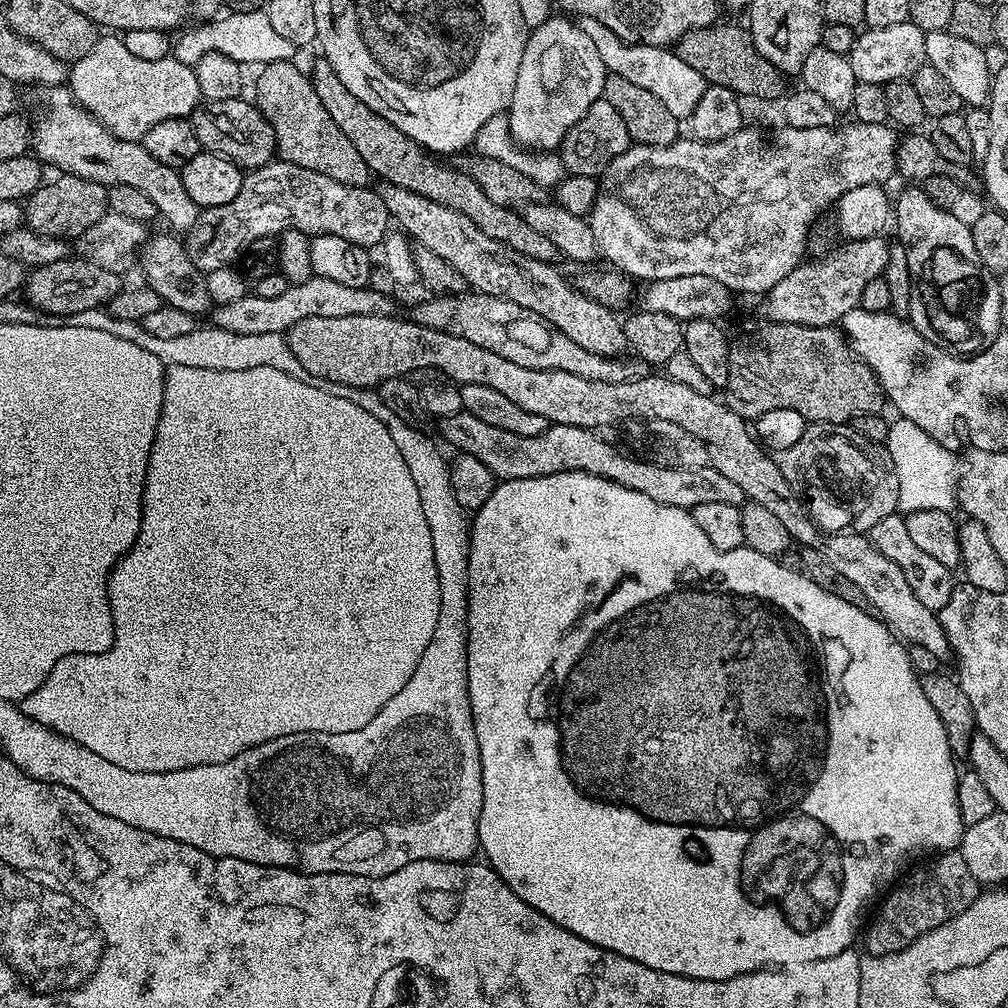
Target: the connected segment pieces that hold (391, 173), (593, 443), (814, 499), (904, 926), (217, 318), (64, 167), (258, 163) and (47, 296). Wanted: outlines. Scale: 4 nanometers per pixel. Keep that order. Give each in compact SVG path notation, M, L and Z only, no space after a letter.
M317 58L310 67L310 79L314 86L314 91L318 93L322 106L326 106L330 118L350 138L350 142L362 154L362 162L366 162L369 173L373 177L381 176L379 179L385 184L402 186L402 190L410 190L414 194L422 194L422 198L430 198L430 202L438 202L450 206L450 210L458 210L458 214L466 214L482 234L494 238L494 242L502 242L510 250L522 254L531 260L546 262L555 265L561 259L561 254L550 242L550 238L545 238L543 234L538 234L530 226L530 222L524 220L523 215L515 208L498 206L498 202L486 198L486 194L474 182L472 176L460 171L459 167L443 164L443 159L429 154L419 144L415 144L394 122L386 122L382 114L370 110L366 102L361 102L355 94L350 94L346 90L346 85L342 83L342 78L330 66L330 62L323 58Z
M462 411L439 421L438 427L441 434L453 444L453 449L474 454L474 458L483 462L500 482L542 478L559 472L585 472L601 476L610 482L618 482L618 486L638 490L638 494L646 494L646 498L654 498L654 502L662 502L662 506L678 506L691 510L694 506L702 506L702 502L726 502L740 506L746 500L742 489L716 468L709 466L686 470L671 468L652 458L635 460L634 457L619 452L614 445L607 444L600 437L603 435L599 431L582 426L549 424L546 430L542 430L542 434L510 434L510 430L498 430L498 426L489 426L482 422L482 418L474 418L474 414Z
M809 423L802 438L779 453L778 463L786 482L790 482L813 522L825 532L843 532L853 526L860 530L871 530L874 522L882 522L882 518L897 511L898 474L887 447L858 434L855 427L848 424Z
M959 850L937 855L933 860L936 860L933 864L918 869L905 884L897 883L887 893L889 896L877 910L876 917L868 928L867 951L871 955L885 956L905 948L922 934L962 914L962 910L971 906L980 895L982 885L974 878L974 874L970 874L970 869L966 867L966 858L962 858Z
M312 275L309 280L301 284L293 284L279 298L258 298L254 294L243 296L234 302L215 305L211 309L211 323L222 330L230 330L230 334L284 334L302 318L350 318L354 314L363 316L390 316L393 315L393 297L378 294L373 288L359 288L358 286L342 286L342 282L333 282L331 278L322 278Z
M64 84L40 86L35 92L36 100L40 103L40 113L34 116L32 148L45 165L53 164L57 173L86 178L108 188L134 186L150 197L157 213L162 220L164 216L173 233L191 232L201 209L196 207L194 198L186 194L186 186L182 186L182 178L177 169L166 166L166 162L158 162L158 158L154 158L154 154L150 154L143 143L123 140L106 130L106 126L102 126L94 114L87 112L73 98L72 89Z
M244 98L214 101L201 106L192 113L190 119L194 126L194 134L198 134L201 149L213 152L230 162L234 162L242 170L261 168L271 164L277 155L276 139L270 122L260 113L259 108L250 106Z
M69 258L31 269L26 276L26 293L28 292L28 300L36 307L37 313L69 316L70 314L79 314L81 310L105 307L122 291L120 280L122 280L121 273L114 270L102 270L102 266L94 266L94 262L83 258Z

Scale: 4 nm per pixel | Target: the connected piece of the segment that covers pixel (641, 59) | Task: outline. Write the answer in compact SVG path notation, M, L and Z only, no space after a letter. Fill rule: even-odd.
M582 16L579 17L578 23L580 29L590 38L590 42L594 42L594 50L598 50L598 58L602 58L605 69L611 75L635 82L638 86L642 86L642 90L650 90L650 94L655 94L677 120L687 121L694 106L698 106L698 100L709 86L708 81L702 78L702 74L694 70L694 66L682 62L682 58L678 58L678 54L671 47L628 44L622 38L618 38L614 30L602 26L602 22L594 22L594 18Z

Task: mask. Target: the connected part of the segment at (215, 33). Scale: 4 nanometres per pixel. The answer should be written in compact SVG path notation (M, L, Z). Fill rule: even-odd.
M263 9L244 12L229 11L224 15L201 23L204 25L195 31L190 29L183 31L180 34L182 36L180 38L178 36L173 45L172 52L175 59L182 61L183 64L193 66L197 65L203 56L211 52L221 52L246 66L247 64L263 66L272 61L293 61L295 59L294 54L298 52L297 45L287 41L282 34L275 31L267 11Z

